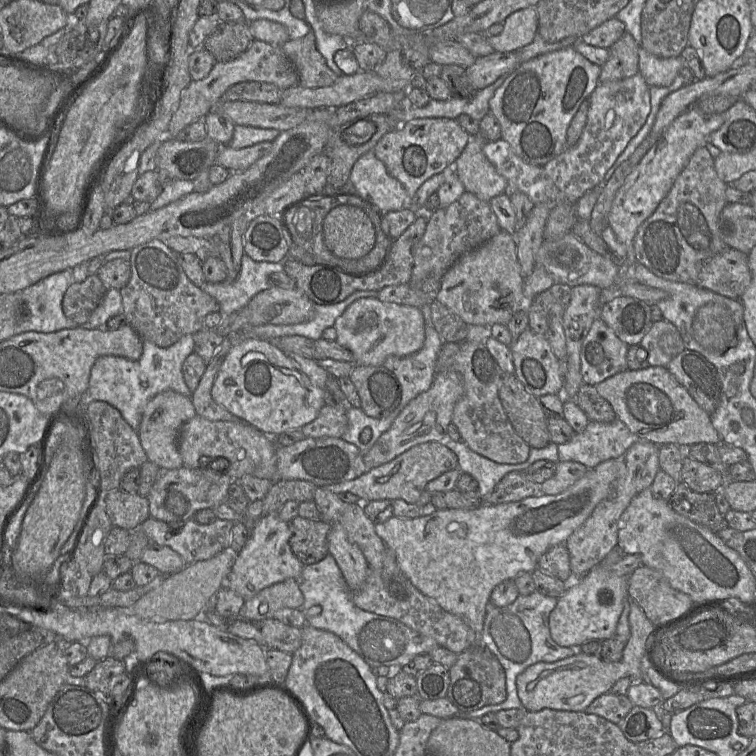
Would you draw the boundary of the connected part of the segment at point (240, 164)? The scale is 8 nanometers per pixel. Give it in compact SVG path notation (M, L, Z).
M260 142L242 149L234 149L228 145L220 145L216 164L227 168L230 172L242 172L261 157L268 154L271 148L271 142Z

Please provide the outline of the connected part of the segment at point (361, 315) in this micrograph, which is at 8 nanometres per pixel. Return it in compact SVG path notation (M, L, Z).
M376 297L351 303L333 326L336 342L351 351L355 365L382 366L390 356L404 357L419 351L425 341L425 320L421 308L383 302Z

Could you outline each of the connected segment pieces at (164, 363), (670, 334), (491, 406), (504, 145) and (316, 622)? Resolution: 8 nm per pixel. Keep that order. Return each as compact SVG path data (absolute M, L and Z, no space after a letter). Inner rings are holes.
M184 335L175 344L161 348L142 340L143 352L138 360L119 356L101 356L93 364L89 377L87 394L90 399L103 401L116 408L132 429L138 431L147 403L163 391L175 391L189 396L191 391L184 382L182 365L194 352L192 335Z
M665 319L653 323L640 345L648 352L651 367L666 367L676 355L686 349L677 327Z
M470 341L461 343L445 342L436 361L436 373L444 370L458 372L463 380L464 392L454 407L451 421L458 428L461 441L477 454L500 464L520 464L525 462L531 447L516 433L504 411L499 397L499 387L504 373L485 343Z
M637 73L629 78L599 83L587 100L587 121L577 143L545 165L526 163L503 138L484 142L484 154L507 180L510 191L526 194L534 204L574 204L587 192L602 186L607 171L647 120L651 110L650 87Z
M329 553L319 562L304 566L298 585L304 597L301 611L305 615L306 624L337 635L372 668L403 666L416 655L429 654L440 646L432 637L423 635L396 619L357 607L351 598L352 591Z

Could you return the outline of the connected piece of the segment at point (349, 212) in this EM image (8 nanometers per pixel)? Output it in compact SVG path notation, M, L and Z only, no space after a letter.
M341 205L325 217L323 239L335 256L358 259L373 249L376 232L365 212L355 206Z

